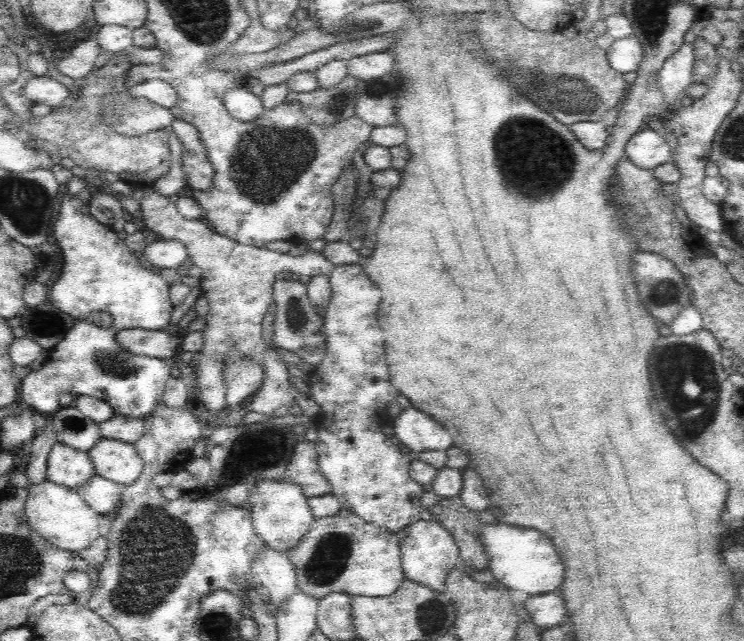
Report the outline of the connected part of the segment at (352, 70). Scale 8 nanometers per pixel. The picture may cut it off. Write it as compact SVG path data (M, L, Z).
M387 52L365 54L347 61L348 75L358 80L376 80L394 70L394 59Z

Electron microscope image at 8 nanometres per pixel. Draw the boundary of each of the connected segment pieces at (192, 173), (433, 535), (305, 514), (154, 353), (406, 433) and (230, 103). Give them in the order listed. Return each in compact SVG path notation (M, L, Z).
M176 118L171 124L174 136L182 145L182 168L185 182L194 190L206 190L214 176L214 167L208 159L208 150L202 143L200 131L194 124Z
M417 520L397 532L401 549L401 567L405 578L435 592L446 594L445 580L448 573L459 563L459 547L456 540L437 520Z
M260 479L251 488L247 502L251 504L251 515L256 534L264 540L266 547L286 552L296 547L316 520L307 503L308 497L297 484L284 480Z
M128 328L118 332L117 344L126 352L134 352L160 361L182 359L176 356L181 337L174 338L170 332L163 330L149 331L144 328Z
M406 408L396 416L394 434L400 443L416 453L447 451L452 446L444 426L416 408Z
M244 85L232 88L228 94L224 94L224 106L232 118L248 123L267 112L262 104L262 97L254 95Z

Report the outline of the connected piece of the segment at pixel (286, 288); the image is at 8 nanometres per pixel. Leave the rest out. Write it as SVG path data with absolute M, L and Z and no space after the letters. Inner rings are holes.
M296 277L288 280L276 280L273 286L273 302L277 311L274 320L274 348L284 348L295 352L302 358L308 369L314 368L326 352L326 336L323 330L323 316L318 315L307 296L307 287ZM311 346L314 350L311 350Z

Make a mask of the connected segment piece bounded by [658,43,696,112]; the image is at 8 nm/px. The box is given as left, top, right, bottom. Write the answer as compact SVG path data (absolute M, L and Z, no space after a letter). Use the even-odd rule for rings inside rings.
M683 43L683 45L663 64L660 75L658 76L658 85L660 92L666 97L665 112L670 111L678 95L684 95L692 82L692 71L696 43Z

